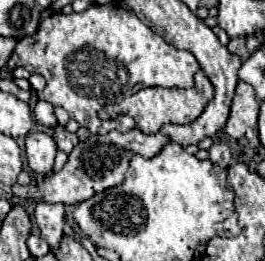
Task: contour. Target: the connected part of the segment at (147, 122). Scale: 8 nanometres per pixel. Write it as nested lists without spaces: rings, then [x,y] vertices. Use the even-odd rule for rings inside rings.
[[[198,71],[196,73],[196,87],[192,87],[192,89],[164,89],[164,87],[140,89],[136,95],[130,95],[120,103],[106,105],[100,111],[100,117],[114,119],[114,117],[126,113],[126,115],[134,117],[134,121],[142,133],[158,133],[162,129],[162,125],[166,125],[166,123],[174,123],[174,125],[192,123],[196,117],[200,117],[200,113],[204,111],[204,107],[208,105],[208,101],[212,97],[214,97],[212,83],[208,81],[208,77],[202,71]]]

